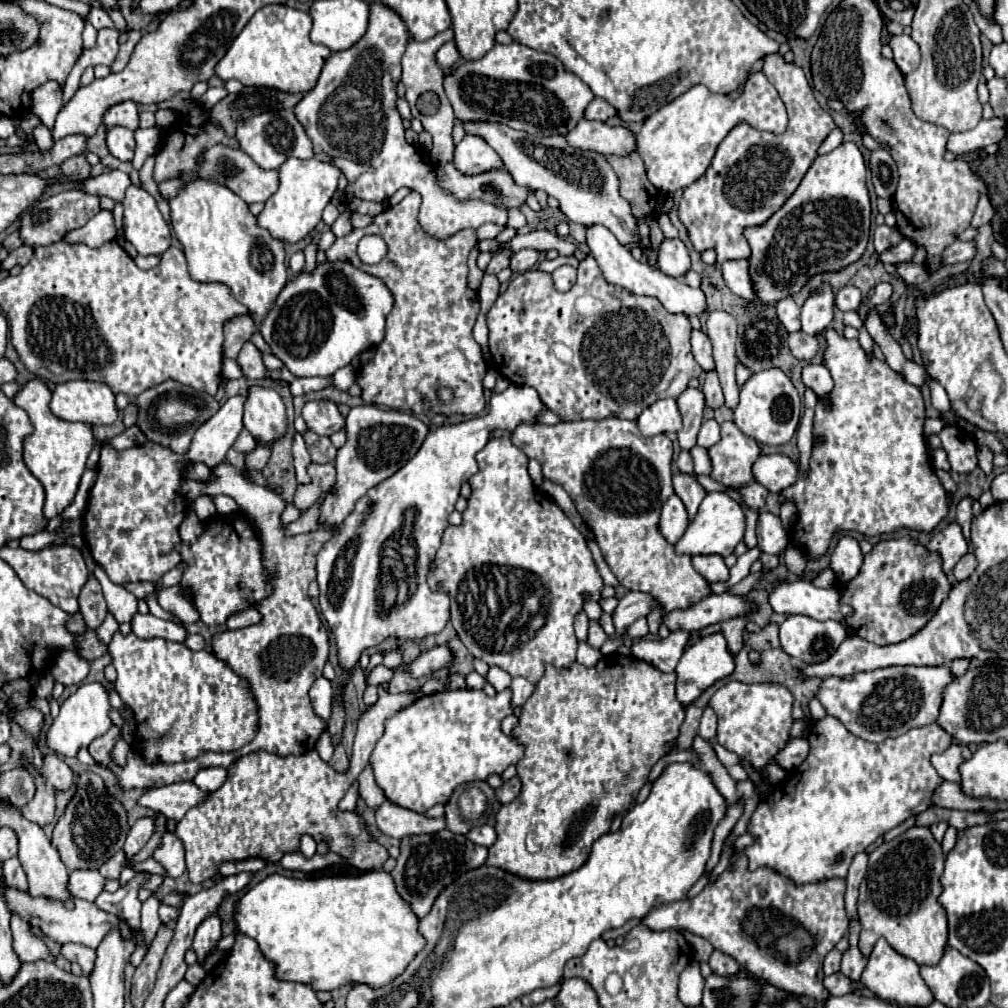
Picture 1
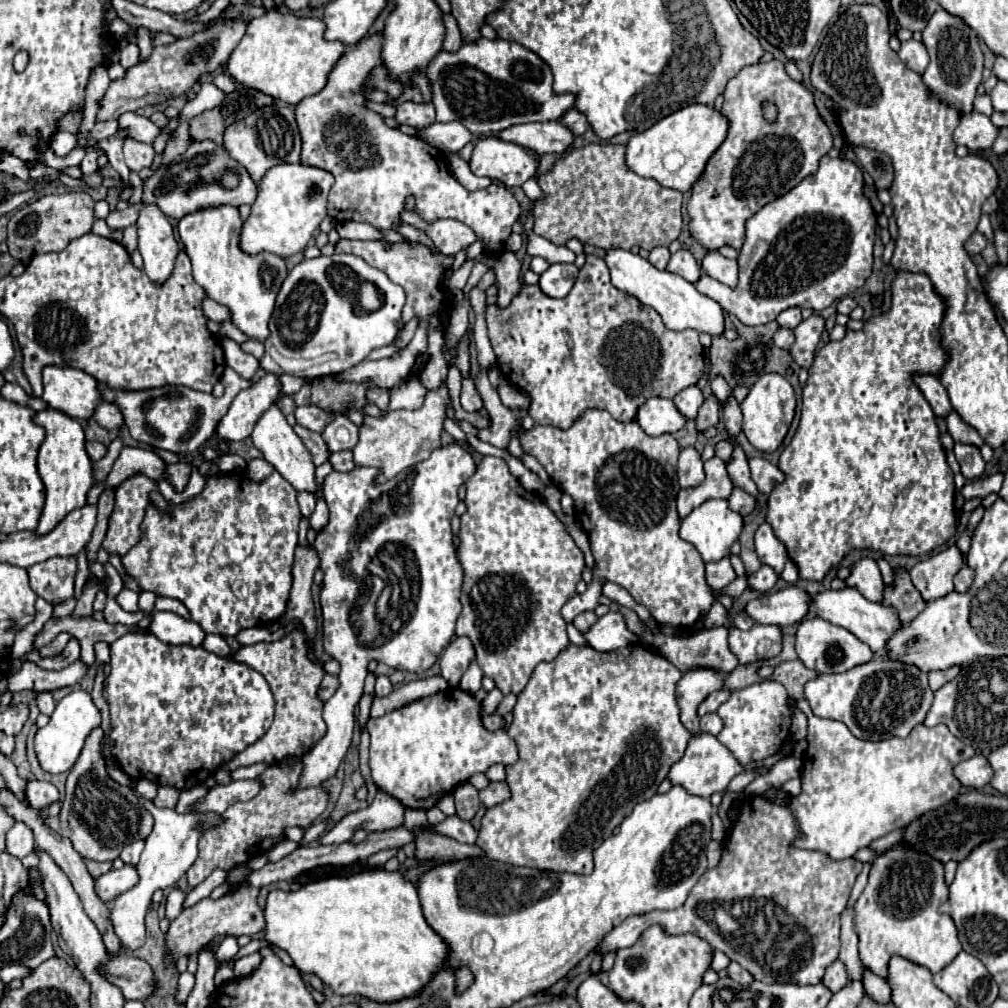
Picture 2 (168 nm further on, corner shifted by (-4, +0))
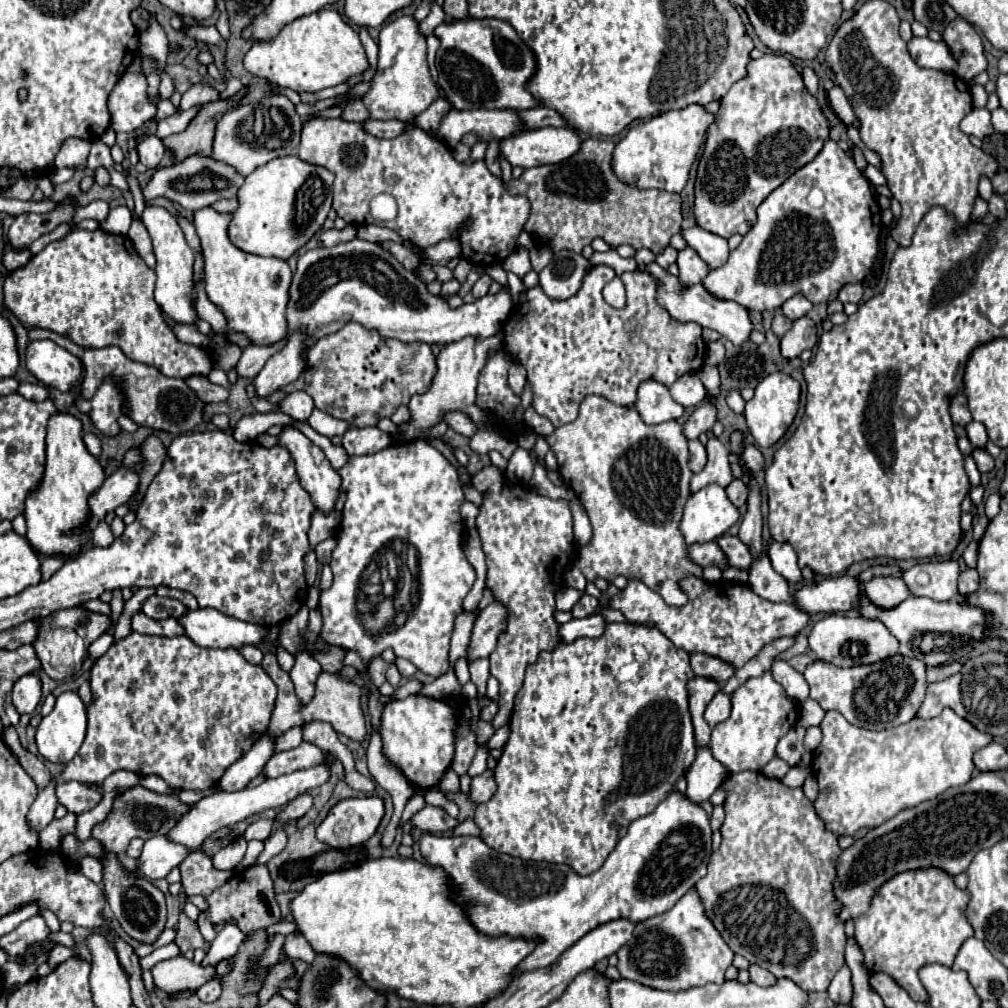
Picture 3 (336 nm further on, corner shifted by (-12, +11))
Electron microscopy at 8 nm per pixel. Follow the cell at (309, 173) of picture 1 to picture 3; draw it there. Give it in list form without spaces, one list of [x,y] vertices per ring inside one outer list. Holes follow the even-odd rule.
[[[281,156],[253,170],[237,192],[237,210],[229,222],[229,240],[243,252],[287,260],[323,226],[333,200],[333,174],[297,156]]]

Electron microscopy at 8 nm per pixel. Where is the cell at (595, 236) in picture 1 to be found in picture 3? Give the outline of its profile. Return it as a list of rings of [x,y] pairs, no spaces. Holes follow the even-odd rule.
[[[657,262],[647,266],[649,274],[655,276],[661,284],[659,284],[659,302],[663,308],[669,310],[669,314],[681,322],[697,322],[705,328],[713,328],[719,334],[723,334],[727,340],[731,340],[733,344],[743,344],[749,340],[751,332],[753,332],[753,324],[749,320],[749,312],[745,308],[741,308],[737,302],[731,300],[717,300],[713,298],[703,284],[697,284],[693,288],[683,288],[677,276],[667,274]]]

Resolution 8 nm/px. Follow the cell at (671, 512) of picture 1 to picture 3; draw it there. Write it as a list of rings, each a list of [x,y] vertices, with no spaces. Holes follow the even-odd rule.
[[[709,438],[705,448],[707,448],[709,460],[707,460],[707,466],[691,478],[691,492],[705,488],[709,482],[721,482],[721,486],[725,488],[733,480],[733,474],[727,462],[727,454],[729,454],[727,446],[721,444],[717,438]]]

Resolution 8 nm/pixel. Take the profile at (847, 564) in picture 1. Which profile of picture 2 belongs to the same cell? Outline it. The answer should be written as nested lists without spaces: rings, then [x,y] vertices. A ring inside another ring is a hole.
[[[861,557],[851,565],[849,577],[845,579],[847,587],[857,589],[865,599],[869,601],[881,601],[883,591],[883,579],[877,563],[871,557]]]

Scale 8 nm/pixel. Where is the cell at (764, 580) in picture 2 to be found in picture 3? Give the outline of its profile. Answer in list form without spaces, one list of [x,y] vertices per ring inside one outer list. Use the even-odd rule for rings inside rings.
[[[761,556],[761,560],[755,560],[751,570],[749,570],[749,586],[757,596],[769,602],[789,602],[789,586],[787,580],[777,574],[771,566],[769,556]]]

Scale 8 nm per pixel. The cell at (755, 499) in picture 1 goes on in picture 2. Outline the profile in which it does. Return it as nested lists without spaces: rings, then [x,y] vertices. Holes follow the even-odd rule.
[[[733,489],[733,495],[729,497],[729,507],[737,513],[741,513],[743,517],[749,515],[755,507],[757,507],[757,497],[753,497],[751,493],[743,491],[743,489]]]

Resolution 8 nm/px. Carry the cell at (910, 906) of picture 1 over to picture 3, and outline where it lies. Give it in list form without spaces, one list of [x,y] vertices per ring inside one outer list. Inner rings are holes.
[[[937,868],[901,872],[885,882],[865,916],[855,920],[855,940],[865,956],[865,968],[889,974],[917,1002],[929,1002],[929,994],[919,980],[919,970],[927,964],[953,966],[961,944],[973,936],[973,926],[965,916],[969,894],[959,890],[953,878]]]

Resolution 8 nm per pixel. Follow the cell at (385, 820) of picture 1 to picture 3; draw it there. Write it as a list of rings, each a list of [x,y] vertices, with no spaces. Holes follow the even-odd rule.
[[[363,796],[363,798],[347,798],[337,802],[327,818],[317,826],[317,840],[331,848],[349,848],[367,842],[381,818],[385,806],[379,796]]]

